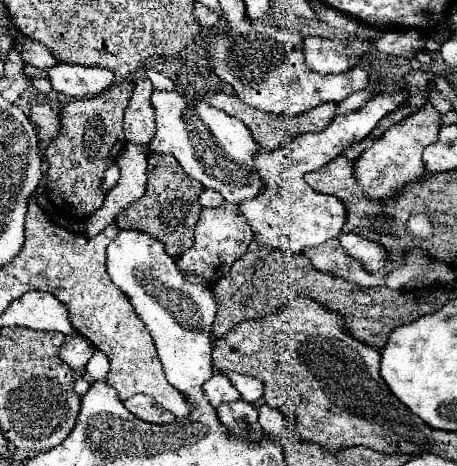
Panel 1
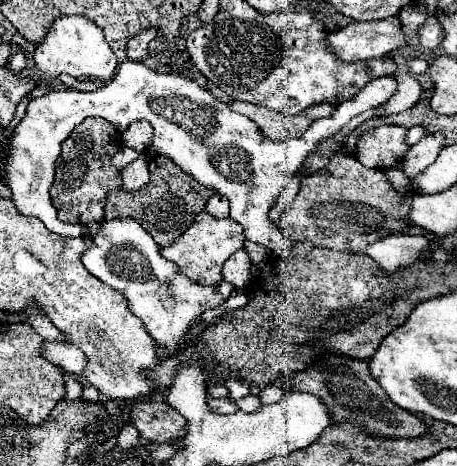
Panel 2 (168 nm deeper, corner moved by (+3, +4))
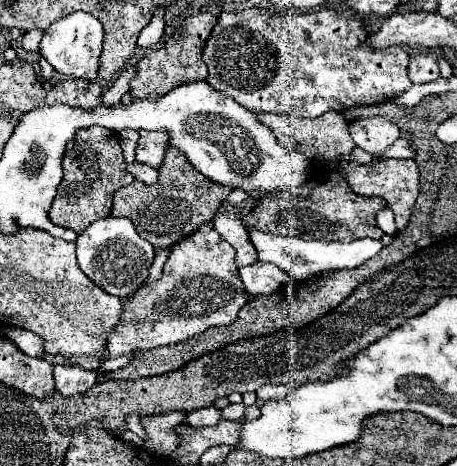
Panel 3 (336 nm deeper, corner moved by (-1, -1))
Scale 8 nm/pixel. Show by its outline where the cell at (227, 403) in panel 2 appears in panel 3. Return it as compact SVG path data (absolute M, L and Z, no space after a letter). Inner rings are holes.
M214 405L210 407L202 407L202 409L194 409L190 413L186 413L186 425L190 427L208 427L208 425L216 425L220 421L220 409L216 409Z

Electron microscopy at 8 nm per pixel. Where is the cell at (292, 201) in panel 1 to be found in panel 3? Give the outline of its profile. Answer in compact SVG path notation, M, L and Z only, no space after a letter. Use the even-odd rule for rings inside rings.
M414 51L410 55L410 81L420 85L420 83L428 83L440 77L438 71L438 63L436 57L432 55L432 51Z

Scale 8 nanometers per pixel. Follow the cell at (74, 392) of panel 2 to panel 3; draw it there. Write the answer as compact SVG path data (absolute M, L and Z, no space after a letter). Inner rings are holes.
M56 365L54 381L56 381L56 389L64 397L76 397L96 383L96 373L84 371L78 367L70 367L70 365Z

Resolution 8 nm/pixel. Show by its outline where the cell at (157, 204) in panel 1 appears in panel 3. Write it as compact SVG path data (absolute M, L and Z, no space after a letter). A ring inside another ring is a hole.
M168 147L162 167L158 169L158 181L144 185L134 181L114 193L112 217L126 217L136 227L138 235L150 241L156 249L166 249L194 233L202 223L212 221L218 205L232 193L226 185L214 185L208 177L202 177L180 149Z

